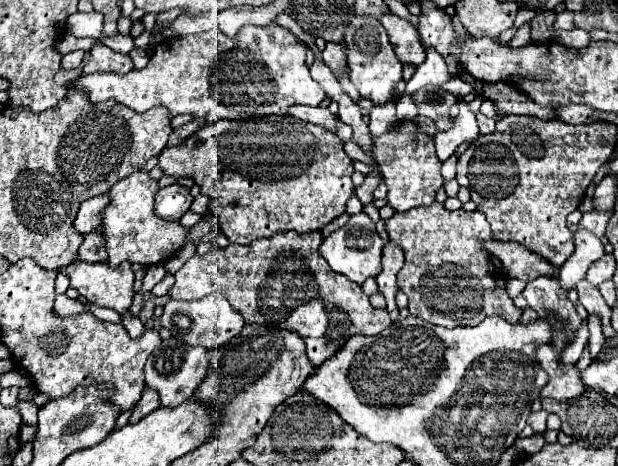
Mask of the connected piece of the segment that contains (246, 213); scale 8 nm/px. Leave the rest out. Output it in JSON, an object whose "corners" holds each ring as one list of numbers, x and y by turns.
{"corners":[[290,115,256,117,248,121,214,121,192,133,180,145,162,149,158,167,170,177,194,179,210,199,212,213,218,215,222,231,230,243,238,245,252,245,258,239,270,239,274,233,284,231,320,231,326,223,346,211,346,203,354,195,354,183,350,179,354,171,352,159,344,153,338,135]]}

